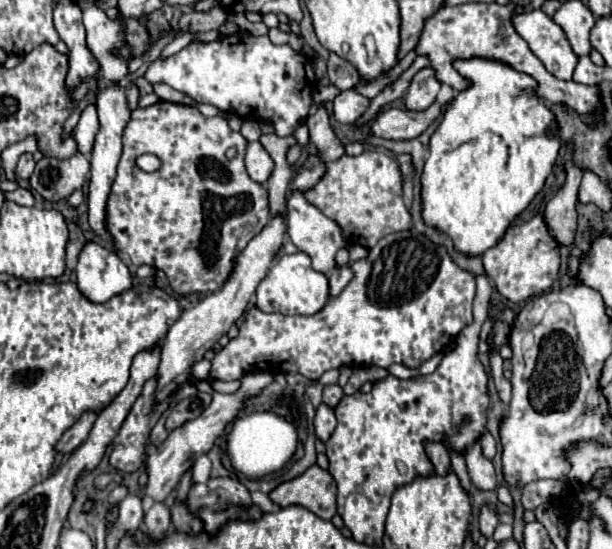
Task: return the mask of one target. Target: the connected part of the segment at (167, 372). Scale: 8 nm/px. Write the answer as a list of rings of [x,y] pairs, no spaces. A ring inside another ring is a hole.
[[[276,214],[262,228],[262,232],[256,234],[248,242],[248,246],[234,258],[234,268],[232,268],[230,276],[226,278],[226,282],[222,284],[222,288],[218,292],[206,294],[194,306],[182,310],[180,318],[170,326],[164,342],[162,342],[162,360],[160,360],[160,368],[158,368],[158,390],[156,390],[158,400],[168,398],[176,390],[176,386],[188,382],[188,376],[192,374],[192,364],[202,360],[204,352],[214,348],[214,344],[220,340],[220,336],[226,334],[230,330],[230,326],[244,314],[258,284],[266,278],[272,262],[278,258],[284,238],[286,238],[286,214]]]

